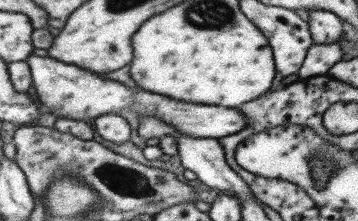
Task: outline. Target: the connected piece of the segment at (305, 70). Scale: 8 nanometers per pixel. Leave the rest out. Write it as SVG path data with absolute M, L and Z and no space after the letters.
M338 41L319 45L314 43L306 51L305 58L296 72L299 79L312 76L324 77L334 63L342 62L342 48Z

